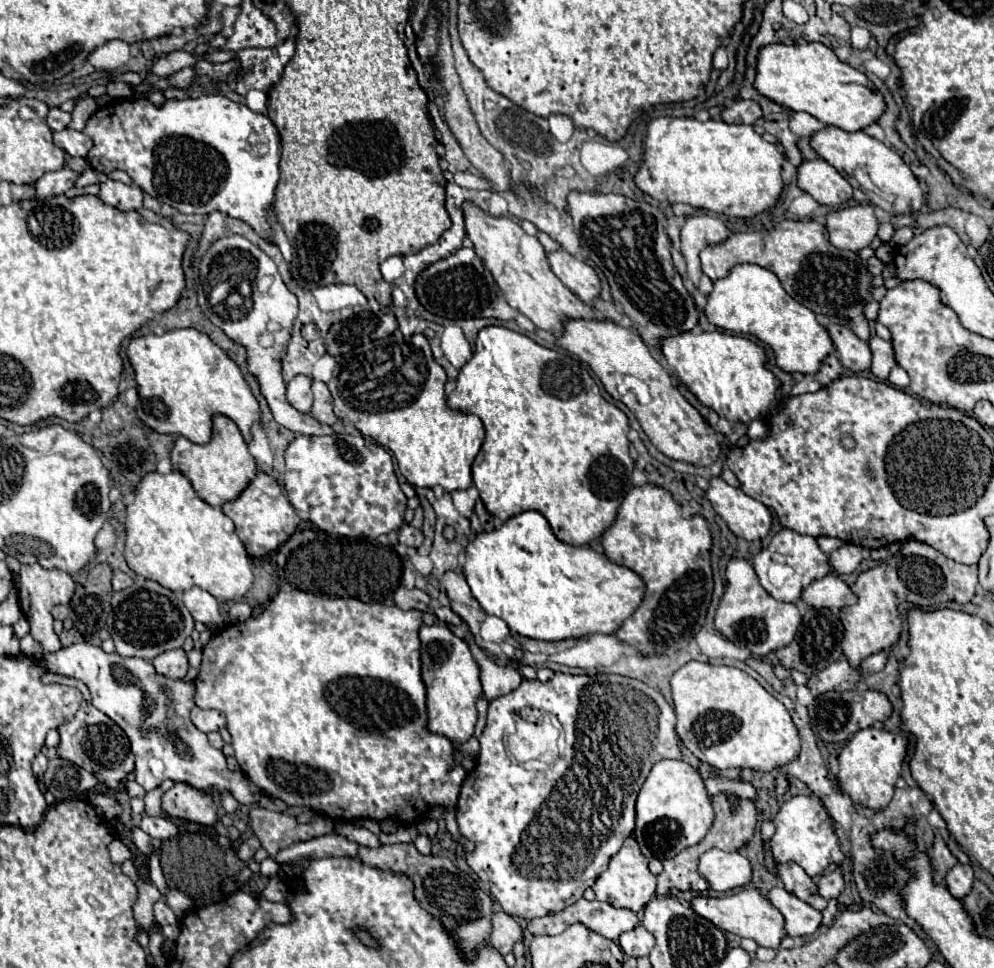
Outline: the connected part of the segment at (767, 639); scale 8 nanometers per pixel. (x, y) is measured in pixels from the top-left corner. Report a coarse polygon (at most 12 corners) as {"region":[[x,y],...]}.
{"region":[[728,563],[714,627],[752,657],[788,645],[798,607]]}

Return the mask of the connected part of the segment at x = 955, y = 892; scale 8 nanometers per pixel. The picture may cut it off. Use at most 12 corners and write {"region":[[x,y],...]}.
{"region":[[954,865],[946,875],[952,897],[962,899],[972,891],[970,865]]}

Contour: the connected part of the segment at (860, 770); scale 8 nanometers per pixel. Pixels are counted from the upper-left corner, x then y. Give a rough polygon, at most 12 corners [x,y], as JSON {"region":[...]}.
{"region":[[858,731],[838,755],[838,789],[854,805],[884,809],[906,739]]}

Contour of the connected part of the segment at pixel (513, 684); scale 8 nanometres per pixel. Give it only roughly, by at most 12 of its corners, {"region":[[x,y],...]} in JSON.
{"region":[[468,643],[478,667],[488,701],[510,693],[522,677],[516,669],[496,665],[476,645]]}

